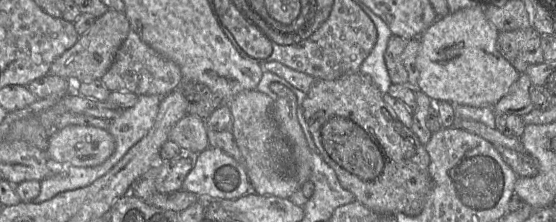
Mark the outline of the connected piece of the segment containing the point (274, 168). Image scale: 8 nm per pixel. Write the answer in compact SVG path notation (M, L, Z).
M258 90L240 92L228 103L232 114L231 133L243 157L243 167L246 170L251 191L262 196L289 198L298 191L302 184L287 172L291 156L287 141L282 141L273 118L274 101Z

